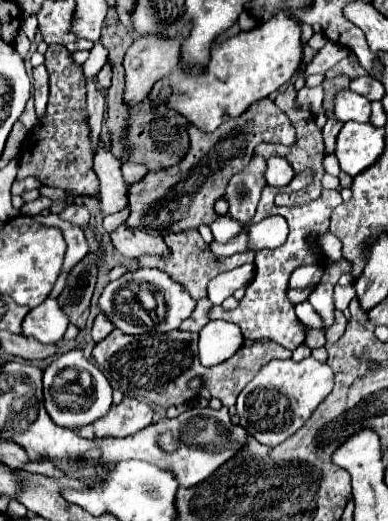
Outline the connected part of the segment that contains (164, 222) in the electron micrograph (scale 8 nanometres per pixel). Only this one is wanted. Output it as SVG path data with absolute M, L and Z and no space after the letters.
M269 98L253 104L243 116L227 120L213 134L205 134L193 128L189 132L189 150L183 162L171 166L171 170L151 172L141 182L131 184L129 190L131 216L127 218L125 224L143 228L159 236L165 236L167 232L183 232L199 228L201 224L209 226L219 218L213 204L217 202L217 198L223 196L223 190L231 174L237 174L239 170L243 170L243 166L247 166L255 146L261 142L277 142L285 146L297 142L293 124Z

